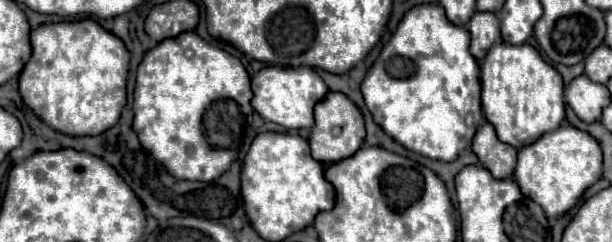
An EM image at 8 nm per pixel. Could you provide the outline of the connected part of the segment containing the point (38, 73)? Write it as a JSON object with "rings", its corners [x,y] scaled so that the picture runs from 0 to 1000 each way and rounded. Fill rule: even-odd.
{"rings":[[[154,83],[69,99],[52,124],[52,231],[33,306],[33,397],[56,471],[92,545],[160,562],[183,529],[206,430],[212,215],[183,132]]]}

